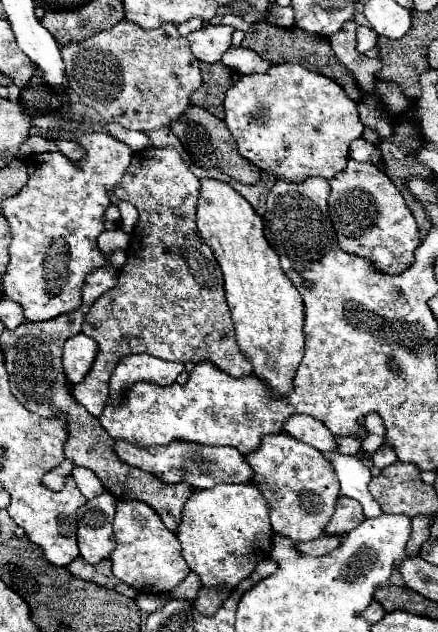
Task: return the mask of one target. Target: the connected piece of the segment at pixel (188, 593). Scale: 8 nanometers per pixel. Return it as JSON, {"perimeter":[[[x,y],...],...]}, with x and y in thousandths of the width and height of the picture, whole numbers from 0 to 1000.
{"perimeter":[[[429,907],[429,913],[425,913],[406,929],[397,929],[393,935],[384,935],[379,945],[420,948],[420,951],[443,951],[457,929],[461,929],[461,926],[457,926],[457,919],[447,919],[447,910],[443,910],[443,907]]]}

